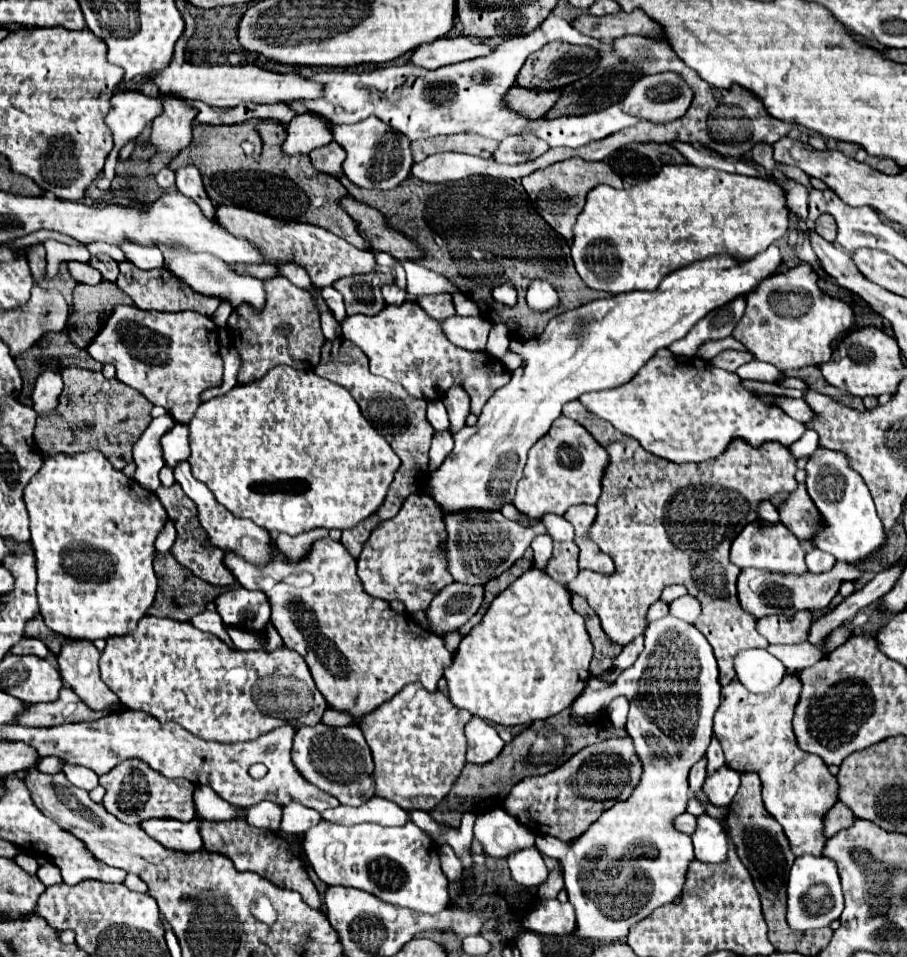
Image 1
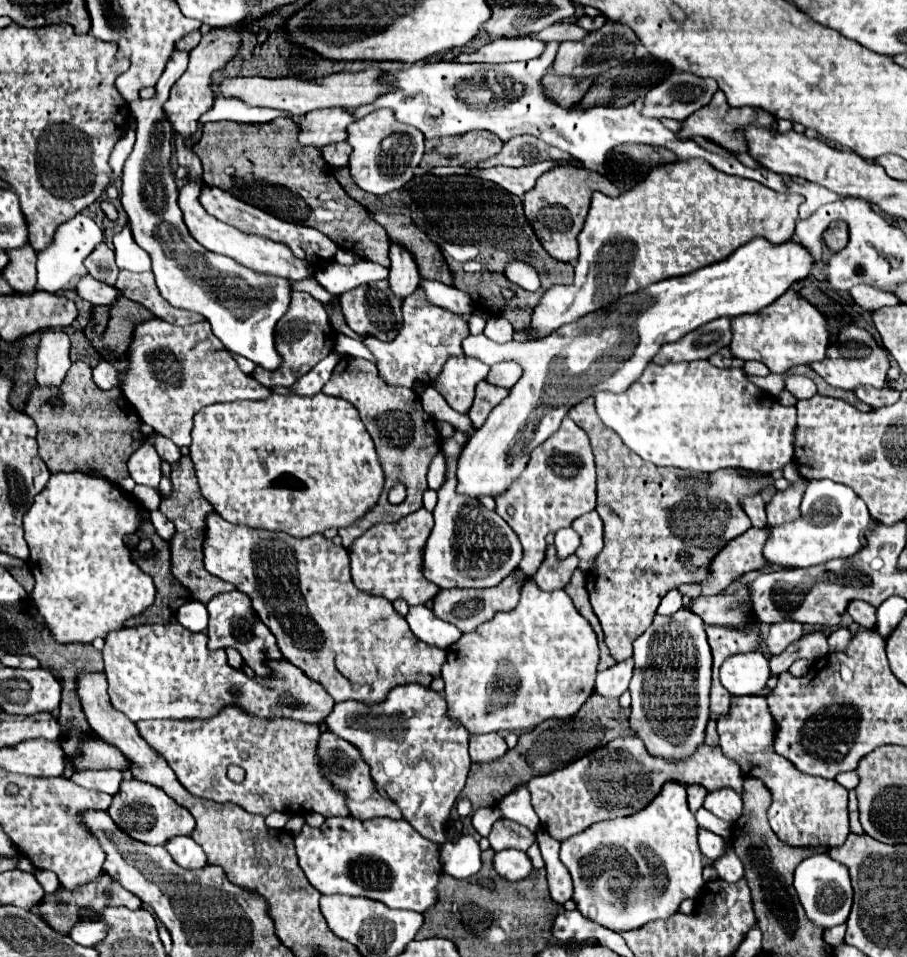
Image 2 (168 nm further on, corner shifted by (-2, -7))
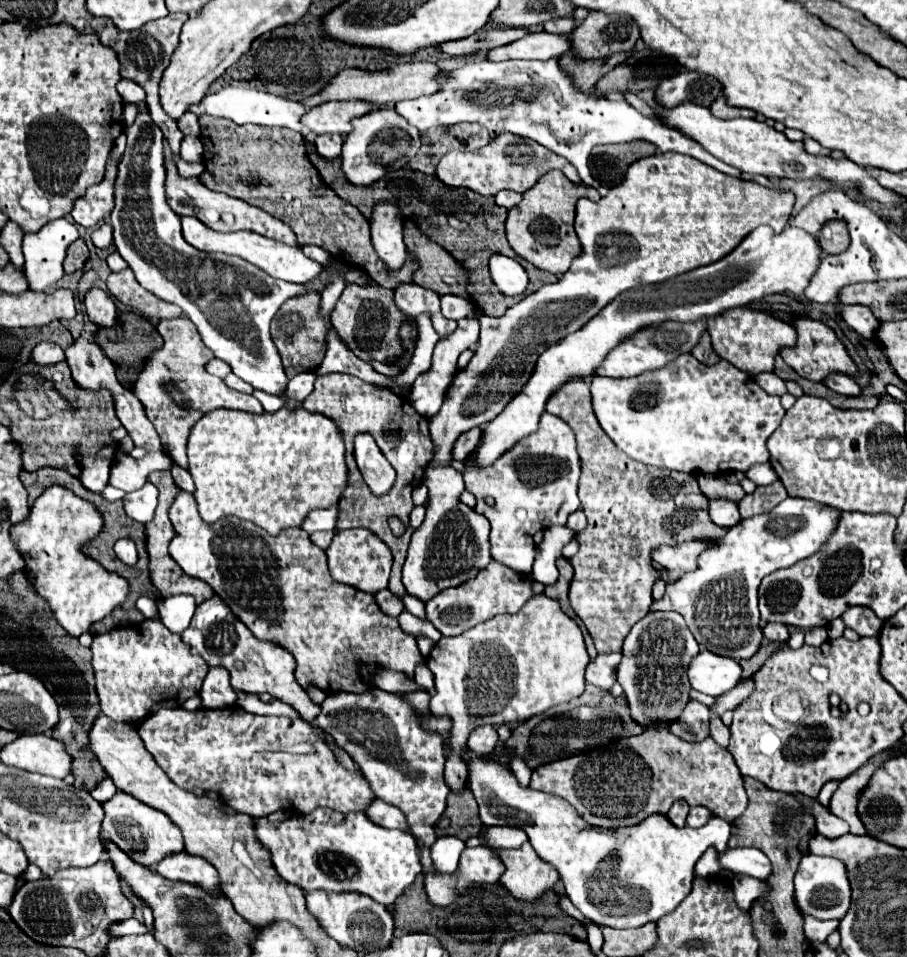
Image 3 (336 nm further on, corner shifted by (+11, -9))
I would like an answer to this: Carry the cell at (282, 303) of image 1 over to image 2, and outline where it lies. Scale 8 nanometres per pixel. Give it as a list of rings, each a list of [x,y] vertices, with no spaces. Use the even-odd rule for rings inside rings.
[[[293,292],[291,298],[291,306],[287,310],[287,314],[277,322],[277,330],[275,330],[275,342],[277,342],[277,350],[283,356],[283,364],[281,370],[275,372],[267,372],[263,368],[255,368],[253,378],[267,386],[273,388],[277,384],[281,386],[291,386],[299,380],[299,376],[307,374],[319,360],[323,360],[335,346],[335,332],[333,326],[329,322],[329,314],[325,312],[323,304],[319,300],[315,300],[311,294],[307,292]]]

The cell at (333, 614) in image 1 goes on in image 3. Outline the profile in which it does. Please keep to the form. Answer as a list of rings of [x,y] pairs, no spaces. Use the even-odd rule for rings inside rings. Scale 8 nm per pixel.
[[[182,492],[180,498],[174,500],[170,520],[176,532],[170,544],[170,554],[178,566],[188,576],[208,582],[258,640],[276,642],[288,650],[296,660],[294,676],[302,688],[314,686],[326,692],[330,686],[330,692],[344,690],[362,694],[376,688],[374,676],[378,670],[390,668],[412,680],[416,666],[424,662],[416,638],[402,632],[396,618],[384,614],[372,594],[364,594],[332,580],[326,564],[326,552],[318,548],[302,528],[288,528],[288,532],[280,532],[280,536],[270,536],[260,526],[236,516],[228,516],[216,524],[204,524],[196,512],[196,500],[190,492]]]

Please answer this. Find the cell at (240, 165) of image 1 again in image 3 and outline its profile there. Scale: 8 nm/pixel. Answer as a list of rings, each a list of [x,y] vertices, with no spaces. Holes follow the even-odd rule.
[[[202,116],[200,140],[204,144],[206,170],[198,180],[206,188],[240,198],[266,210],[284,224],[288,222],[296,232],[300,246],[316,244],[338,262],[364,268],[370,278],[384,288],[396,288],[400,282],[412,282],[412,272],[418,268],[416,258],[410,256],[410,262],[404,264],[400,272],[384,272],[384,264],[380,264],[380,258],[370,244],[368,220],[358,212],[358,208],[344,202],[330,186],[324,184],[318,170],[308,160],[304,136],[300,132],[252,124],[238,126],[230,120]]]

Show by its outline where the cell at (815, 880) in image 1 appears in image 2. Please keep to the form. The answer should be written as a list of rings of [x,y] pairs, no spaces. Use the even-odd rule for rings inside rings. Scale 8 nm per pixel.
[[[813,854],[805,858],[795,870],[795,890],[799,900],[807,912],[807,918],[821,928],[831,928],[847,922],[853,904],[853,886],[849,878],[849,870],[829,858],[829,854]]]

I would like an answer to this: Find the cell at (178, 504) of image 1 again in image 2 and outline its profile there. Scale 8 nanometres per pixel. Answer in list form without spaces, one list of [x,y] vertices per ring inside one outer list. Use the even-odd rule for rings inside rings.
[[[183,456],[179,462],[171,464],[171,480],[173,480],[173,494],[165,500],[161,500],[161,512],[175,524],[175,534],[169,540],[171,546],[171,572],[173,576],[185,586],[191,596],[203,604],[207,604],[213,596],[221,592],[231,592],[235,586],[229,582],[223,582],[209,574],[203,566],[203,538],[205,538],[205,516],[213,512],[213,506],[203,498],[197,476],[193,470],[193,462],[189,456]]]

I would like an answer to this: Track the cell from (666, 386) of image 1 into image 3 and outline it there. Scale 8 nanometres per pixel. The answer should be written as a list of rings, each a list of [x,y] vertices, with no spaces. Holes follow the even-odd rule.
[[[692,354],[678,356],[656,372],[644,372],[632,378],[608,378],[594,376],[592,384],[592,408],[602,430],[612,442],[626,452],[632,460],[648,466],[668,468],[694,474],[720,474],[728,470],[746,472],[754,464],[768,462],[768,436],[780,426],[784,408],[778,396],[766,394],[746,372],[720,360],[714,366],[700,364]]]

